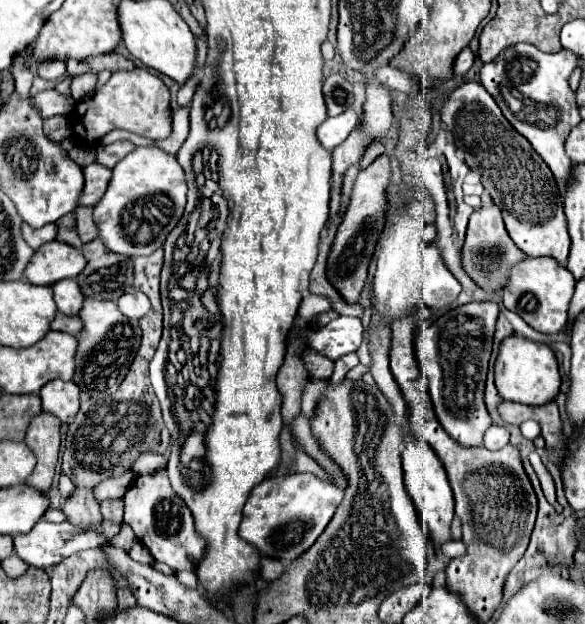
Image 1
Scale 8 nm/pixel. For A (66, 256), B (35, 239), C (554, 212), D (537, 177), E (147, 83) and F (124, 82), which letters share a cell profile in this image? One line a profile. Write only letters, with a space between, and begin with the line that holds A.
A
B
C D
E F

